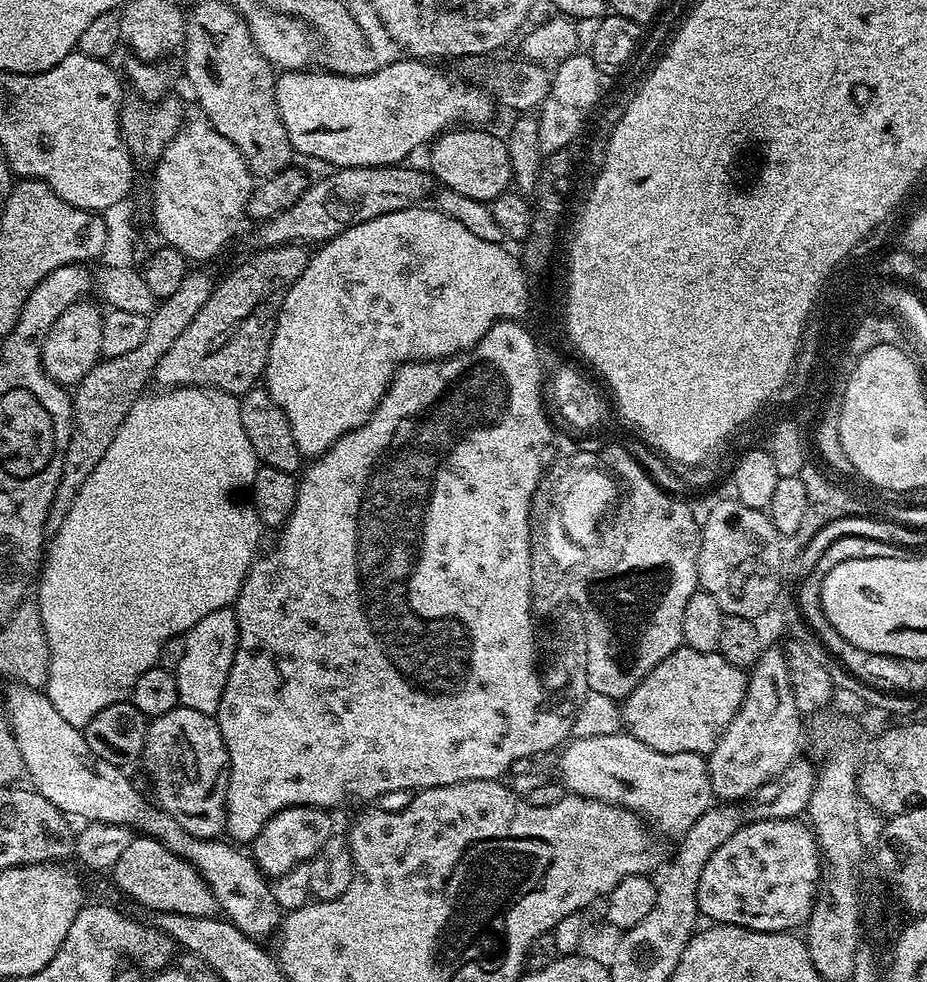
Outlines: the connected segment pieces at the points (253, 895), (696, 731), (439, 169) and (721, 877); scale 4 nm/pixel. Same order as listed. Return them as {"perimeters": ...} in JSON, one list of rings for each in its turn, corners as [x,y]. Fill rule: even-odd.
{"perimeters":[[[[15,682],[9,683],[7,687],[8,693],[4,696],[5,709],[3,708],[3,711],[7,715],[9,724],[12,725],[12,733],[18,742],[18,750],[22,750],[27,779],[32,779],[29,780],[31,787],[35,788],[38,794],[42,794],[42,798],[46,798],[46,802],[54,802],[54,806],[58,806],[58,810],[62,810],[64,815],[69,818],[81,816],[84,822],[121,824],[137,833],[153,836],[158,842],[162,842],[175,856],[182,857],[196,867],[198,874],[202,874],[202,878],[210,886],[218,903],[219,911],[238,930],[245,932],[250,939],[257,942],[267,941],[267,936],[271,932],[273,935],[279,929],[282,919],[280,904],[274,898],[271,883],[247,851],[239,852],[236,849],[239,847],[235,843],[224,838],[203,840],[190,834],[175,816],[164,811],[159,804],[151,799],[144,800],[143,794],[132,785],[132,780],[127,776],[127,771],[124,768],[114,766],[110,762],[102,762],[102,758],[98,758],[98,754],[94,754],[94,750],[90,750],[90,746],[86,746],[83,731],[70,726],[70,722],[66,722],[66,718],[62,718],[62,714],[58,714],[58,710],[54,710],[54,706],[41,689]]],[[[680,647],[674,650],[638,686],[632,693],[624,697],[622,701],[622,728],[629,736],[638,738],[646,746],[650,746],[659,752],[666,754],[682,754],[683,752],[698,752],[707,754],[714,750],[716,743],[722,738],[722,734],[730,726],[734,714],[744,701],[748,677],[745,669],[738,666],[730,666],[726,658],[722,658],[719,652],[699,652],[693,648]]],[[[464,127],[441,132],[431,141],[427,167],[443,187],[458,190],[458,194],[466,194],[466,198],[490,202],[498,198],[498,194],[509,191],[513,183],[507,143],[492,132]]],[[[803,819],[754,820],[751,824],[743,824],[737,832],[730,834],[730,838],[726,838],[726,842],[722,842],[722,846],[718,846],[718,850],[714,850],[714,854],[710,854],[710,858],[706,862],[706,870],[702,870],[702,878],[698,878],[700,915],[704,918],[709,916],[709,921],[717,924],[733,924],[739,928],[749,928],[755,932],[787,932],[796,930],[799,924],[801,927],[807,921],[808,916],[812,912],[812,904],[816,901],[816,893],[819,892],[821,883],[822,857],[820,855],[820,847],[811,827]]]]}

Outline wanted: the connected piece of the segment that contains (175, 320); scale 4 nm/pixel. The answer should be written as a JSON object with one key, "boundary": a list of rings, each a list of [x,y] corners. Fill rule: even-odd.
{"boundary":[[[188,271],[176,293],[159,301],[148,317],[146,338],[142,338],[142,343],[135,350],[130,350],[130,354],[101,359],[92,367],[90,374],[86,374],[86,378],[75,385],[72,396],[72,433],[62,458],[62,478],[50,506],[45,533],[54,534],[58,526],[62,526],[62,518],[66,518],[78,490],[82,490],[90,474],[94,474],[94,466],[98,466],[98,462],[102,462],[102,457],[106,455],[106,450],[110,450],[110,442],[114,442],[114,434],[118,434],[126,414],[130,414],[134,402],[145,395],[147,388],[144,387],[153,383],[162,354],[166,354],[166,350],[174,346],[174,341],[182,334],[182,330],[186,330],[186,326],[194,322],[198,310],[202,310],[202,306],[210,302],[210,294],[216,286],[217,281],[212,280],[210,273]]]}

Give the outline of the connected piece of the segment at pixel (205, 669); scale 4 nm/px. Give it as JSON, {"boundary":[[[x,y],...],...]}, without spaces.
{"boundary":[[[230,606],[211,611],[185,633],[186,651],[179,666],[174,670],[178,682],[180,704],[183,707],[215,715],[220,707],[222,692],[229,680],[239,637],[240,624],[237,622],[235,609]]]}

